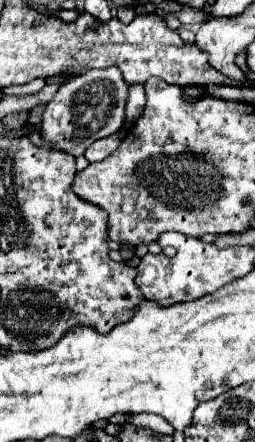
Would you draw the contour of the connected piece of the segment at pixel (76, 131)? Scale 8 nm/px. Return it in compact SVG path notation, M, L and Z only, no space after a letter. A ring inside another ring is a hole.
M109 66L103 70L89 70L81 76L71 76L53 96L53 100L45 106L41 136L47 142L57 144L63 152L77 158L95 140L107 138L123 126L127 94L129 86L127 82L123 82L123 74L119 74L117 66Z

